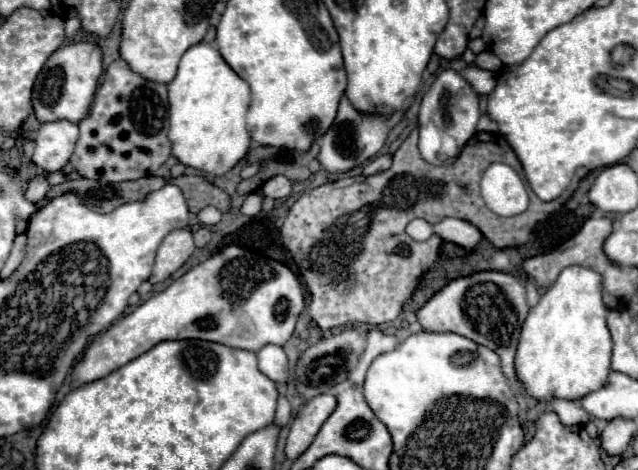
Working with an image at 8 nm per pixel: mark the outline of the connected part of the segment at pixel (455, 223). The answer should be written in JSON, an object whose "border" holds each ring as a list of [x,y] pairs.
{"border":[[[444,218],[442,222],[438,222],[434,226],[434,230],[442,240],[454,242],[454,244],[468,248],[468,250],[472,250],[482,238],[482,234],[476,226],[472,226],[466,220],[460,220],[460,218]]]}

